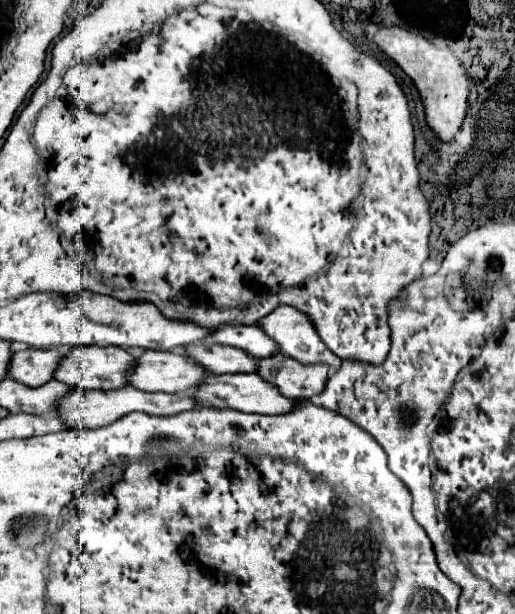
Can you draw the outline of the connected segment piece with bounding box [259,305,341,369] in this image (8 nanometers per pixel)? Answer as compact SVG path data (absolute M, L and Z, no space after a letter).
M281 305L271 315L263 317L259 327L277 343L283 355L289 355L303 365L323 363L333 369L341 367L341 359L323 347L311 321L289 305Z

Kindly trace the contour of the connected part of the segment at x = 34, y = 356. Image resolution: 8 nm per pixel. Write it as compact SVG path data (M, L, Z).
M25 349L15 351L7 375L27 387L39 387L51 379L51 367L59 361L57 349Z

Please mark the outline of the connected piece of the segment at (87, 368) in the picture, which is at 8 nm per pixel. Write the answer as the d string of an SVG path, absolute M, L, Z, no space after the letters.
M97 345L73 347L61 357L53 377L61 383L75 385L81 389L119 389L127 385L127 379L123 379L123 371L127 371L127 363L131 363L131 359L135 357L129 355L125 349L113 347L113 345L111 347L97 347Z

